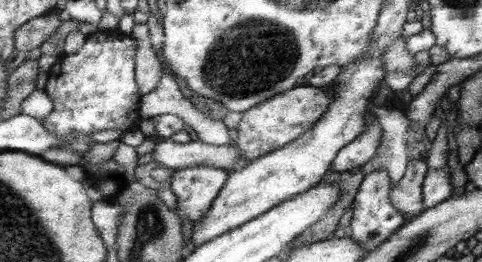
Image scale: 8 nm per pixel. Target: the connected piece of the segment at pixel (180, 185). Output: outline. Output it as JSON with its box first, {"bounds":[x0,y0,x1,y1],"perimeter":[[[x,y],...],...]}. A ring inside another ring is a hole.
{"bounds":[170,166,229,227],"perimeter":[[[194,166],[175,170],[170,189],[176,195],[175,210],[182,220],[189,220],[194,227],[205,219],[229,179],[228,171],[221,167]]]}

